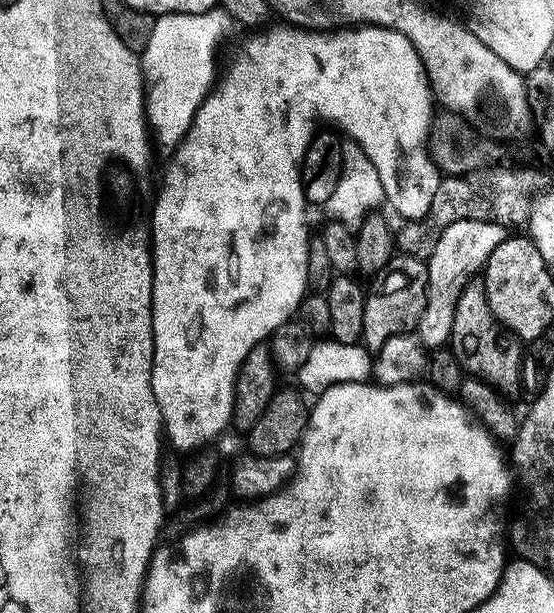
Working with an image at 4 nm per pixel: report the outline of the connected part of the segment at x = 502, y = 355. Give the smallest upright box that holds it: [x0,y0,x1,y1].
[448,278,523,394]

